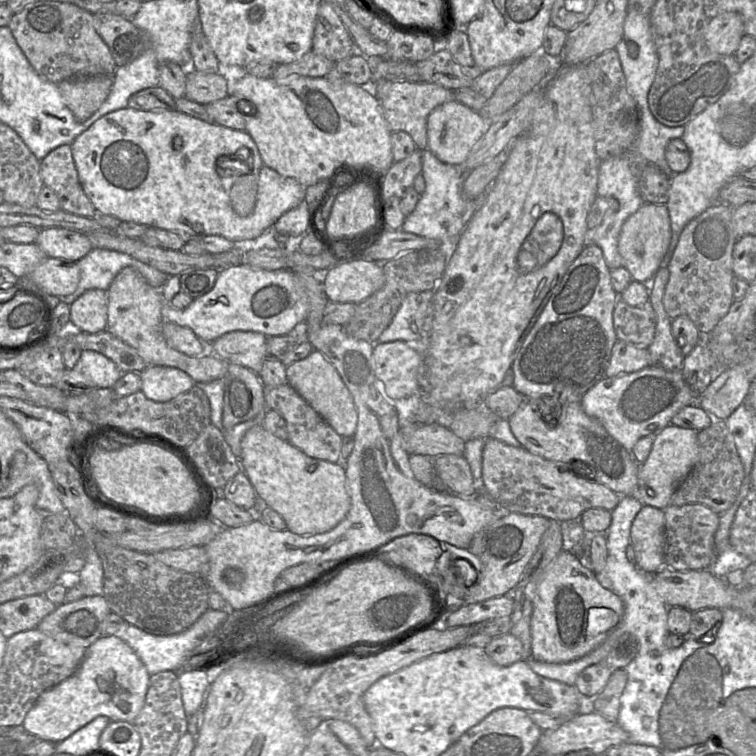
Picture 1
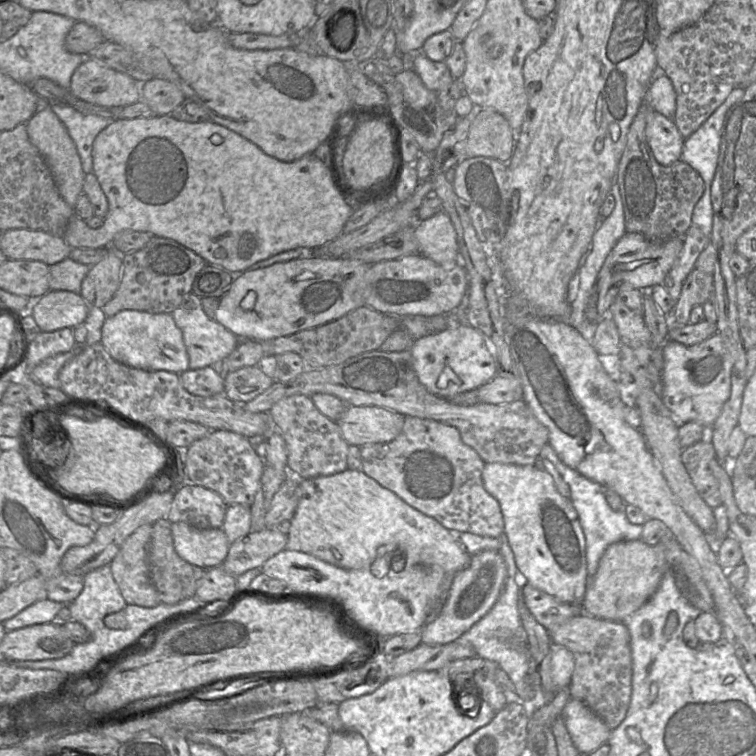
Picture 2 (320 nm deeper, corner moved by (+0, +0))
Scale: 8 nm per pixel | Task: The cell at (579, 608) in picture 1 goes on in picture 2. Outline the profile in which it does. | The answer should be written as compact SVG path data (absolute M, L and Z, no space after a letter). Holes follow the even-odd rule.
M485 463L482 481L485 490L499 503L504 522L504 534L508 539L522 580L561 602L582 604L587 584L585 537L570 498L563 497L557 491L551 475L536 468L535 465Z

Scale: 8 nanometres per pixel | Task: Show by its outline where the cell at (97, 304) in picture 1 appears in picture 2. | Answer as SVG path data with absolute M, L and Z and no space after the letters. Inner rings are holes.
M107 248L106 255L90 266L81 283L80 296L90 306L104 307L117 291L122 276L122 255Z

